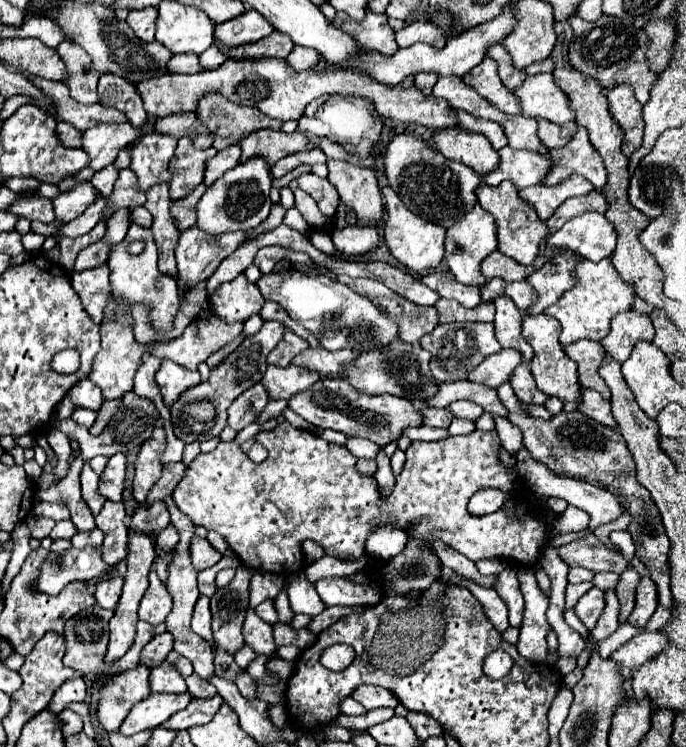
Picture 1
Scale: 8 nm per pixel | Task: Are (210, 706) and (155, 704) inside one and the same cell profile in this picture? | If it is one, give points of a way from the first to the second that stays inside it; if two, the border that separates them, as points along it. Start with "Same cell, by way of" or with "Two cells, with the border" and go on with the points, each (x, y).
Two cells, with the border (160, 726), (164, 721), (169, 720), (171, 716), (174, 716), (174, 713), (186, 709), (193, 698)

